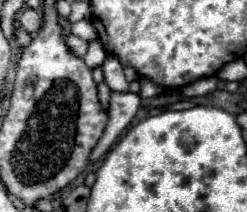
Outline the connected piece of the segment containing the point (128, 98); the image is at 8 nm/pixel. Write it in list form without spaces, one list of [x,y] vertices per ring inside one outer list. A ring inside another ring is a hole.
[[[112,92],[112,96],[110,96],[110,108],[108,108],[110,120],[108,120],[108,126],[106,126],[100,142],[96,144],[96,148],[94,148],[94,152],[90,156],[92,162],[100,160],[110,150],[110,146],[114,144],[114,140],[118,138],[118,134],[134,118],[138,106],[140,106],[140,96],[138,94],[134,94],[134,92]]]

